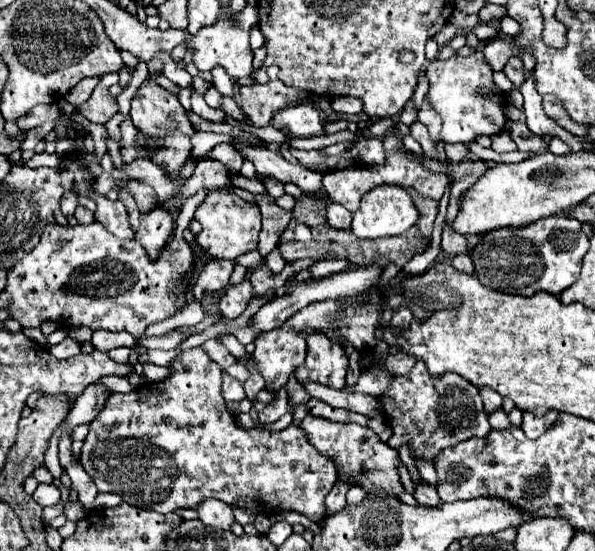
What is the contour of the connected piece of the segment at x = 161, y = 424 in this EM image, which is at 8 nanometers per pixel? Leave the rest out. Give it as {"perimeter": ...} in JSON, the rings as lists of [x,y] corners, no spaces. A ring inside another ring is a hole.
{"perimeter":[[[202,348],[182,352],[170,368],[168,380],[148,384],[132,394],[112,394],[104,410],[90,424],[80,462],[98,492],[120,494],[128,504],[160,514],[174,512],[176,508],[198,508],[202,500],[216,498],[232,508],[248,508],[252,512],[264,508],[276,508],[276,512],[294,510],[312,522],[322,522],[324,496],[338,476],[334,462],[310,446],[306,432],[294,424],[280,432],[242,430],[234,416],[228,414],[220,394],[222,368]]]}

